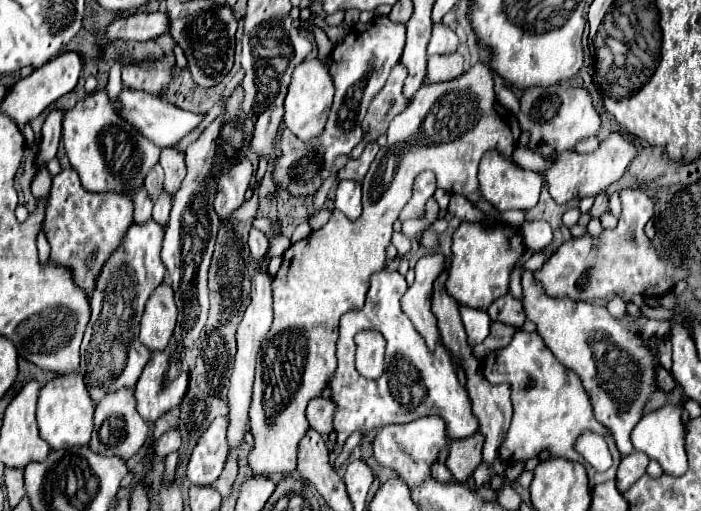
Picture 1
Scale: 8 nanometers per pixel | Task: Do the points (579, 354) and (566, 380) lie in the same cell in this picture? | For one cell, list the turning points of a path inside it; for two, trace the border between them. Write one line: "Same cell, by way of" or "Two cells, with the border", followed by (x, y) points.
Two cells, with the border (543, 339), (544, 345), (553, 353), (553, 356), (565, 368), (571, 369), (581, 378), (581, 382), (583, 382), (587, 394), (589, 394), (593, 410)

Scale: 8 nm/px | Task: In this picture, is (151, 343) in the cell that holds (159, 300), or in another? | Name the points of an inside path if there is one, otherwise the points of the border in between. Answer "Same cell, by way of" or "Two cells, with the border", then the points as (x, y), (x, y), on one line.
Same cell, by way of (151, 321)

